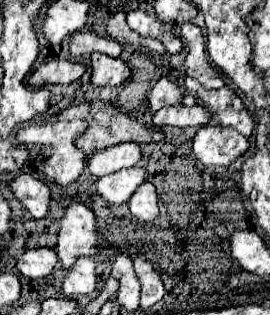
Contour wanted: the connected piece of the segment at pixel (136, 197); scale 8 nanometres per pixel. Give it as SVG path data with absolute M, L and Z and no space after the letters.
M145 182L137 194L133 194L129 200L129 210L141 222L153 222L159 216L159 198L151 182Z

